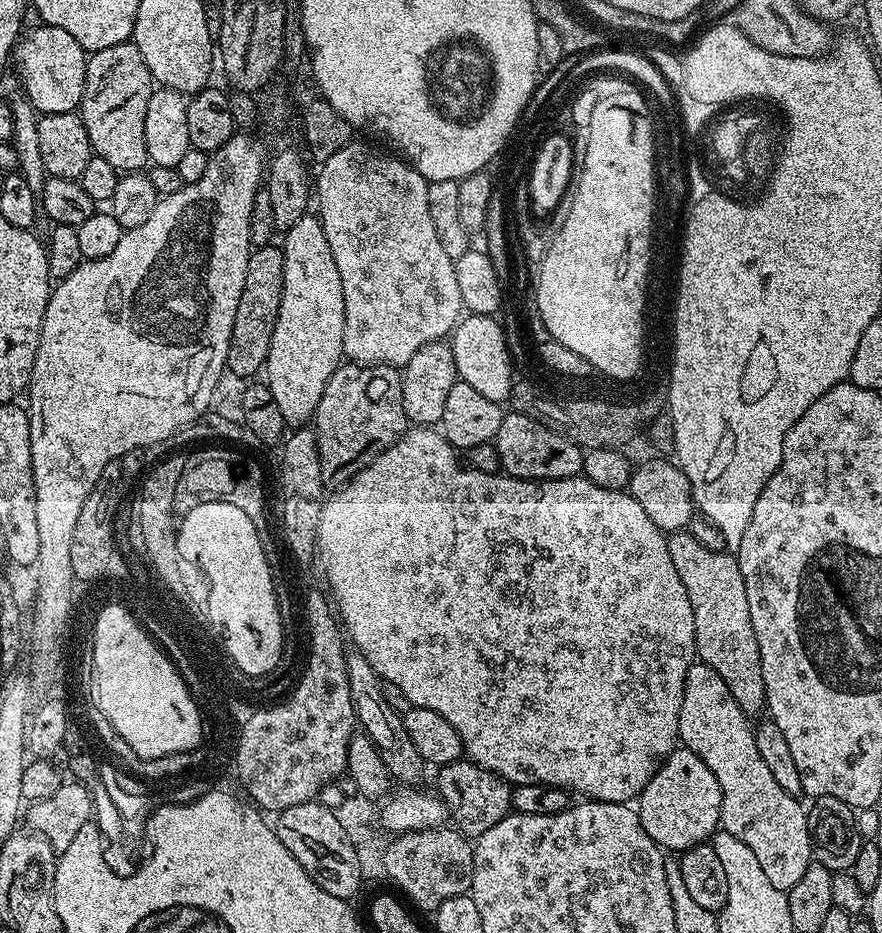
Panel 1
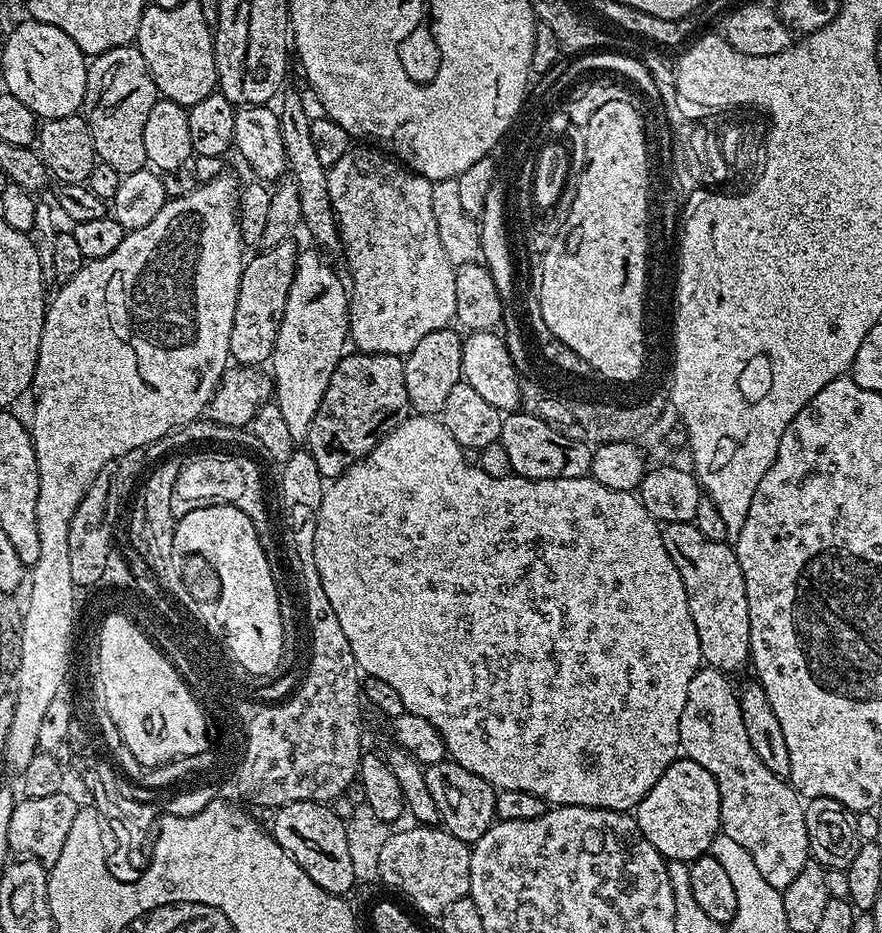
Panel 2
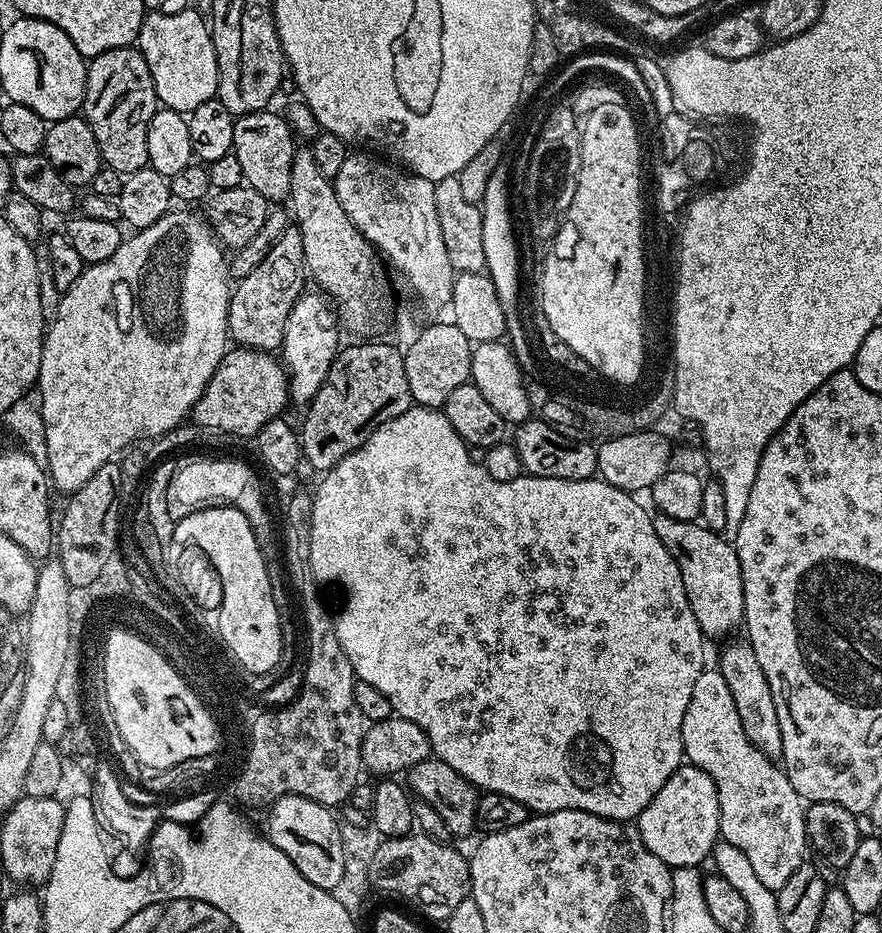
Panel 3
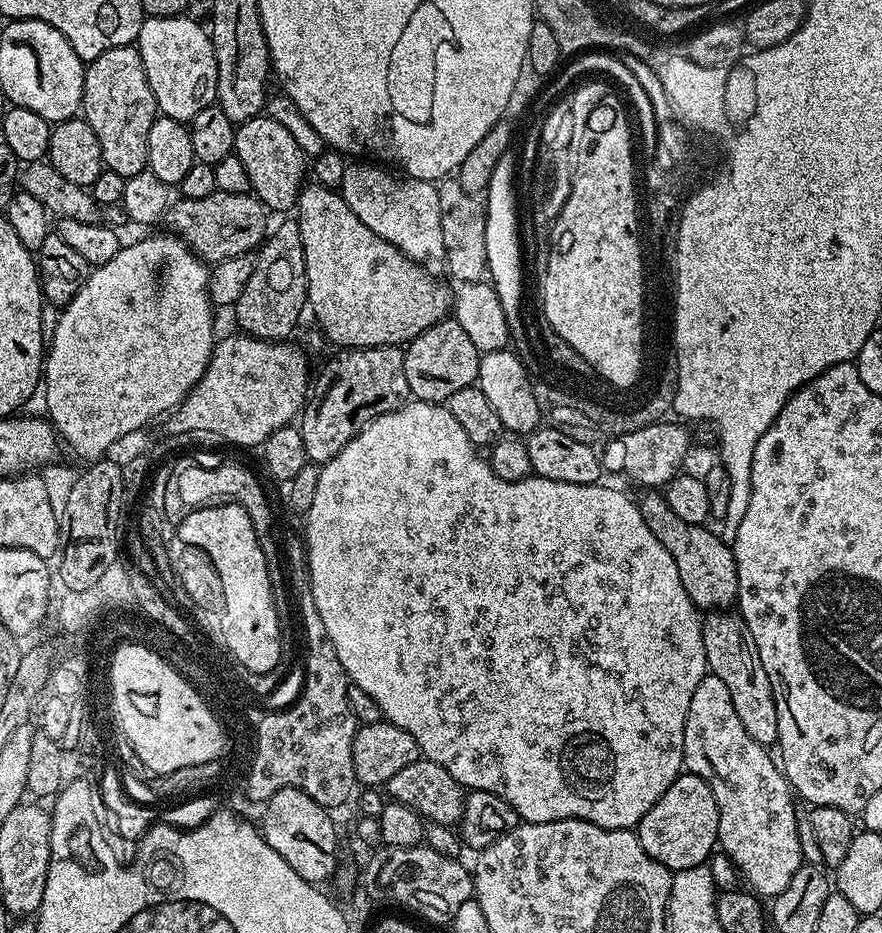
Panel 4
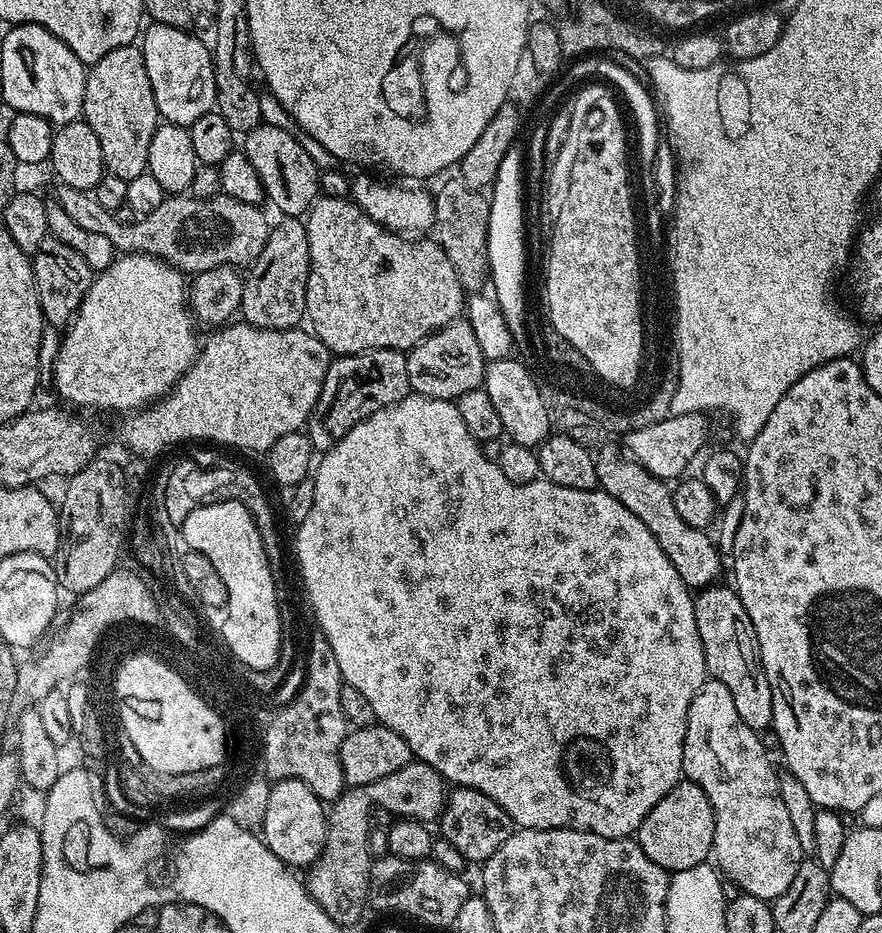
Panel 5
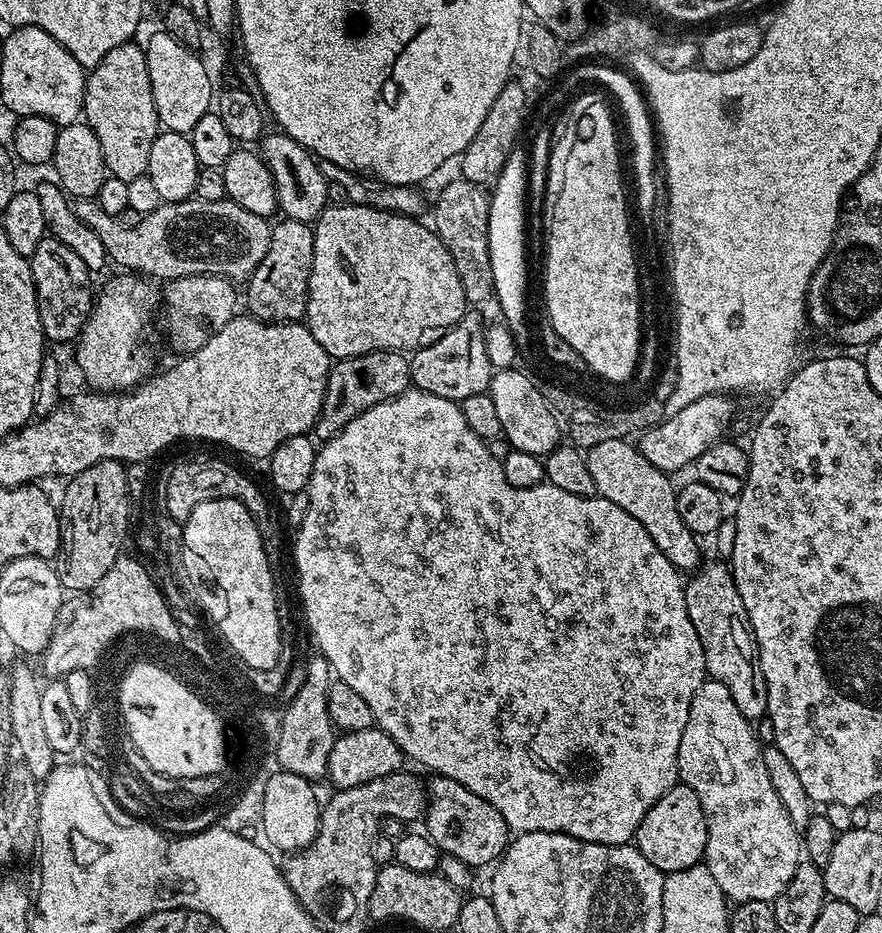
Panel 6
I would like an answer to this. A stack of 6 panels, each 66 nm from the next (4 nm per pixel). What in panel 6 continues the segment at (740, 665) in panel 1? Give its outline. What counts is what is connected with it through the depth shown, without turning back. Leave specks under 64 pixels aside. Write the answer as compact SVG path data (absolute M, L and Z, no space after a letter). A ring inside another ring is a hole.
M606 438L604 442L598 442L592 448L587 449L586 455L590 474L594 478L596 495L614 502L614 506L622 506L630 518L638 518L654 538L654 546L670 558L670 562L682 574L691 574L700 567L702 557L700 557L701 541L690 530L686 530L681 516L678 514L676 505L677 485L672 484L673 477L669 473L658 470L654 462L650 462L640 452L635 443L630 443L627 439Z

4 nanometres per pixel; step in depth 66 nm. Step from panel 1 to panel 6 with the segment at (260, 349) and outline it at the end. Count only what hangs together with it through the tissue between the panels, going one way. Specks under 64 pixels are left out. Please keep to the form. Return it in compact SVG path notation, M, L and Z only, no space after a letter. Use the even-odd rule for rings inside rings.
M280 218L272 224L270 246L266 258L258 262L246 281L248 287L247 311L268 324L295 324L308 314L308 287L314 262L313 225L306 221Z

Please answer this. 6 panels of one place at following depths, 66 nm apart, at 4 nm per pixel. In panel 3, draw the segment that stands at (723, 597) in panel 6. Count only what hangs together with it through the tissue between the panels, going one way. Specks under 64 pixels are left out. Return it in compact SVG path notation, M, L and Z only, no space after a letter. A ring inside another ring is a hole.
M747 638L735 640L728 642L733 644L725 646L724 653L720 656L718 671L722 678L726 678L726 686L730 686L730 694L734 697L734 710L738 710L738 719L742 721L742 730L746 730L746 738L750 738L753 746L762 750L766 758L774 762L779 761L782 757L782 729L778 727L778 709L774 706L774 694L770 694L770 682L766 682L766 674L762 674L762 665L758 663L758 654L754 654L751 642Z

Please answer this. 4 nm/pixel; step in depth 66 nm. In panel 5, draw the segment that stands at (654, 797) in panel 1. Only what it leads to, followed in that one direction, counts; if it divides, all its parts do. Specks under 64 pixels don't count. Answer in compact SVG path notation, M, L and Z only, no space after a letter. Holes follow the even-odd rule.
M687 778L681 779L670 790L670 794L662 797L658 806L654 806L654 810L644 816L634 839L642 846L646 858L662 866L669 874L690 870L690 866L705 863L714 842L714 810L710 806L710 798L706 798L702 786Z

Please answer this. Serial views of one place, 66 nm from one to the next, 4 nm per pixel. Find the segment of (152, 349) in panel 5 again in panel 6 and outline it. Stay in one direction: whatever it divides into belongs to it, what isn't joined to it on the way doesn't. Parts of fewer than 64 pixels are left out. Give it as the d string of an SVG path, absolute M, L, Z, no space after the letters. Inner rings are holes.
M120 274L117 280L112 280L104 289L99 289L92 305L92 312L88 316L86 326L80 331L80 339L75 341L76 364L84 375L89 389L98 392L123 392L131 390L138 384L143 384L153 375L152 360L148 352L140 343L144 340L144 331L148 328L148 319L152 311L158 308L158 292L154 289L153 281L139 274Z

